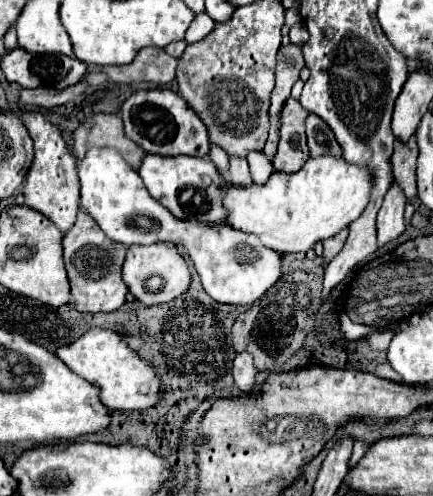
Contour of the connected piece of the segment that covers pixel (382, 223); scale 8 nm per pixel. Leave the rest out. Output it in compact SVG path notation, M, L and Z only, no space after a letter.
M393 182L377 214L377 244L379 246L395 240L405 230L405 218L403 218L405 204L407 204L407 198L401 192L401 186Z

